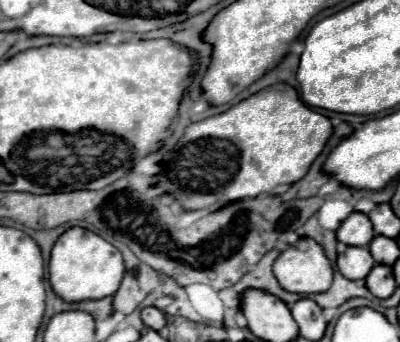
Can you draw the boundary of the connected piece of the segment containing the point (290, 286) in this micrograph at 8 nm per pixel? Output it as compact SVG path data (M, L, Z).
M308 237L284 249L272 271L282 289L298 295L324 293L332 285L332 265L324 249Z

